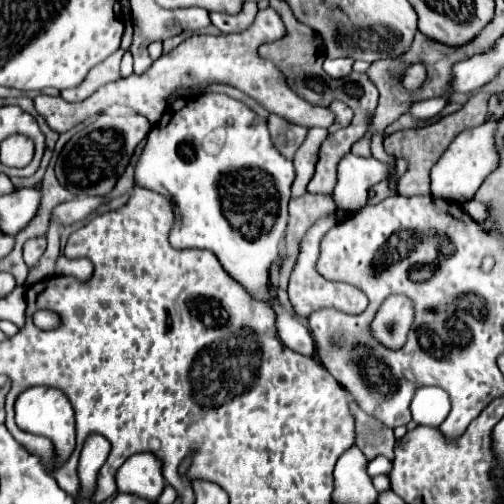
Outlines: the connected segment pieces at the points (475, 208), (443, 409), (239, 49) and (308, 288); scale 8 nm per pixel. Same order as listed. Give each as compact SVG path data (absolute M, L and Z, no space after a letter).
M468 200L468 202L464 202L462 208L464 208L474 220L476 220L476 218L482 220L482 218L486 216L486 208L484 208L480 202L476 202L476 200Z
M422 386L412 398L412 420L416 424L438 428L450 412L448 394L436 386Z
M260 10L254 24L242 32L236 34L220 34L220 36L190 36L182 42L182 49L174 49L174 54L164 54L160 56L150 68L148 72L136 76L128 76L116 82L110 82L106 86L102 86L98 92L94 92L90 98L70 104L64 102L60 96L52 98L52 96L36 96L34 98L34 106L36 112L48 122L48 126L56 132L68 132L70 128L74 128L76 124L80 124L84 118L100 112L100 110L120 110L122 115L126 114L142 114L146 116L152 124L158 122L158 118L164 112L164 98L182 88L182 86L196 86L196 84L228 84L234 86L238 90L242 90L246 96L254 98L260 106L264 106L270 114L276 114L292 124L298 126L318 126L318 128L328 128L334 120L334 114L328 108L320 108L320 106L312 106L310 102L302 100L300 96L296 96L284 82L284 76L269 60L264 60L258 54L258 47L264 42L272 42L278 40L286 34L284 24L280 20L280 16L272 10Z
M330 214L330 216L326 216L326 218L320 218L320 220L308 230L308 234L306 234L306 238L304 238L304 242L302 242L302 252L300 252L298 264L296 264L294 272L292 272L290 286L288 286L288 296L290 296L292 308L294 308L294 312L296 312L298 316L302 316L302 318L308 318L308 314L312 314L312 312L324 308L326 304L340 304L342 312L348 312L348 314L360 314L360 312L366 308L366 304L368 304L366 296L364 296L358 288L354 288L354 286L350 286L350 284L342 284L342 282L330 282L330 280L322 278L320 274L316 274L316 270L314 270L314 262L316 262L316 258L318 258L320 238L322 238L334 224L336 224L336 216L334 216L334 214Z

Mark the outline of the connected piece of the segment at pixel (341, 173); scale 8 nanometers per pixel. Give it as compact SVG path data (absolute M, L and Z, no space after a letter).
M346 154L338 164L338 180L333 192L338 209L358 212L367 204L368 188L372 188L386 176L388 168L376 158Z

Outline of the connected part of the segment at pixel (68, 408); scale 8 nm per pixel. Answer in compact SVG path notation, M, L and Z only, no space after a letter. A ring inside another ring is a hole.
M34 386L22 392L16 400L16 424L26 430L34 432L38 436L46 436L51 441L55 441L56 453L62 453L63 461L66 461L76 445L75 417L70 401L62 390L50 388L50 386ZM50 431L54 431L50 435Z

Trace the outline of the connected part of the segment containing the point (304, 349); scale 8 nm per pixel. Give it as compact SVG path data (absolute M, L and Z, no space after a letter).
M274 300L272 304L274 304L276 316L278 316L278 324L276 326L278 326L280 340L288 348L292 348L292 350L296 350L296 352L300 352L304 356L314 356L314 340L310 338L310 332L300 324L300 320L294 314L288 314L278 304L278 300Z

